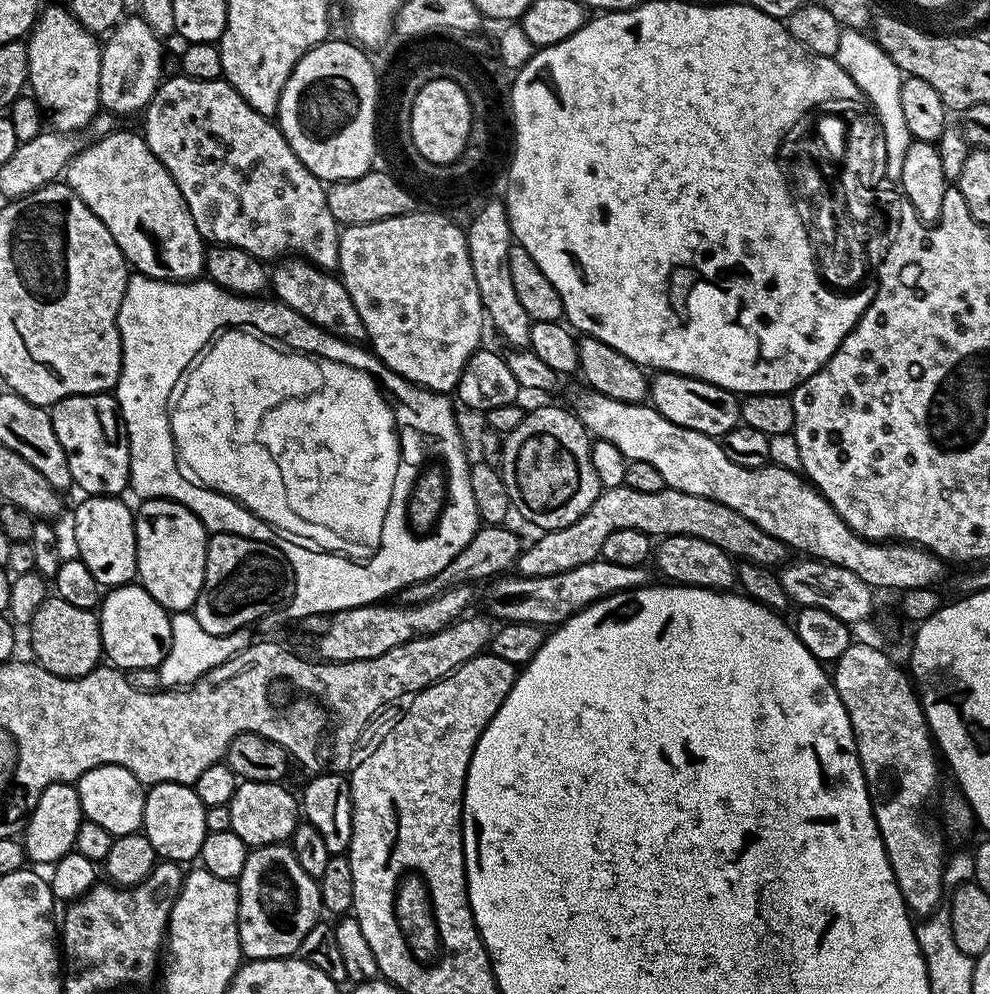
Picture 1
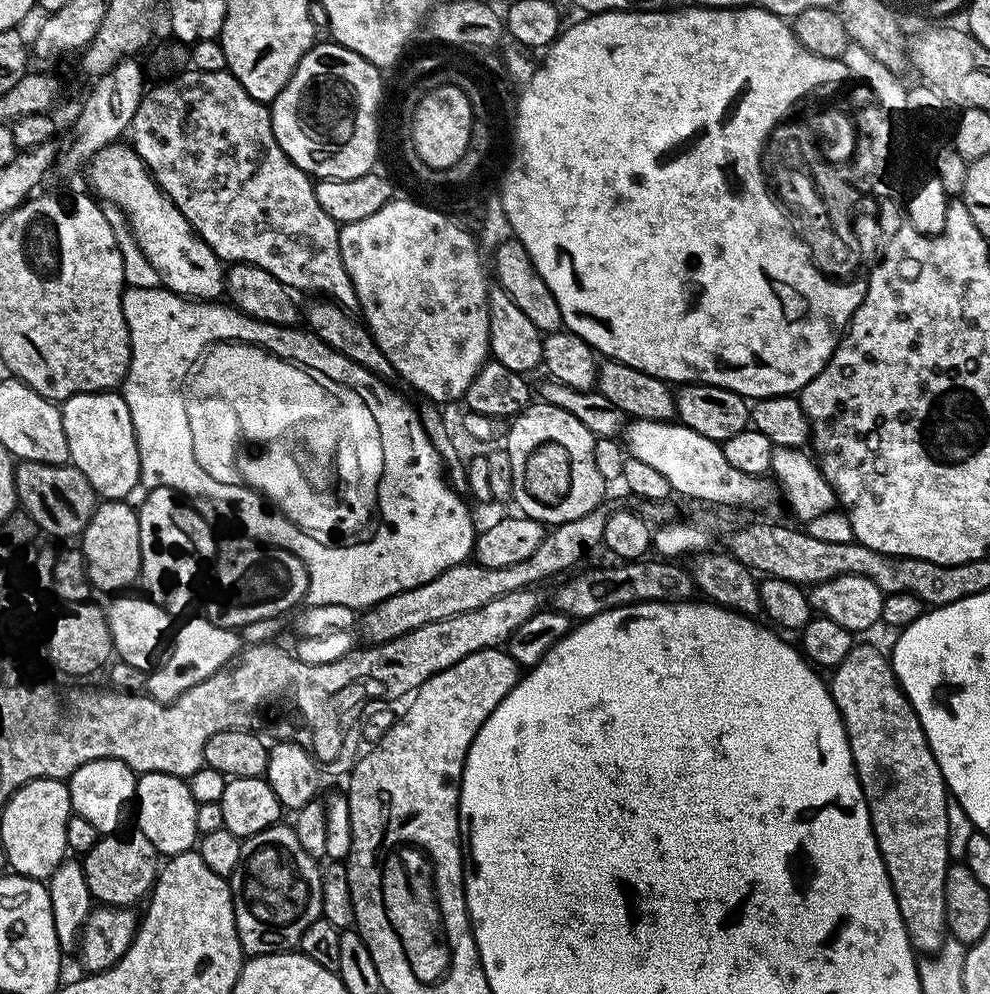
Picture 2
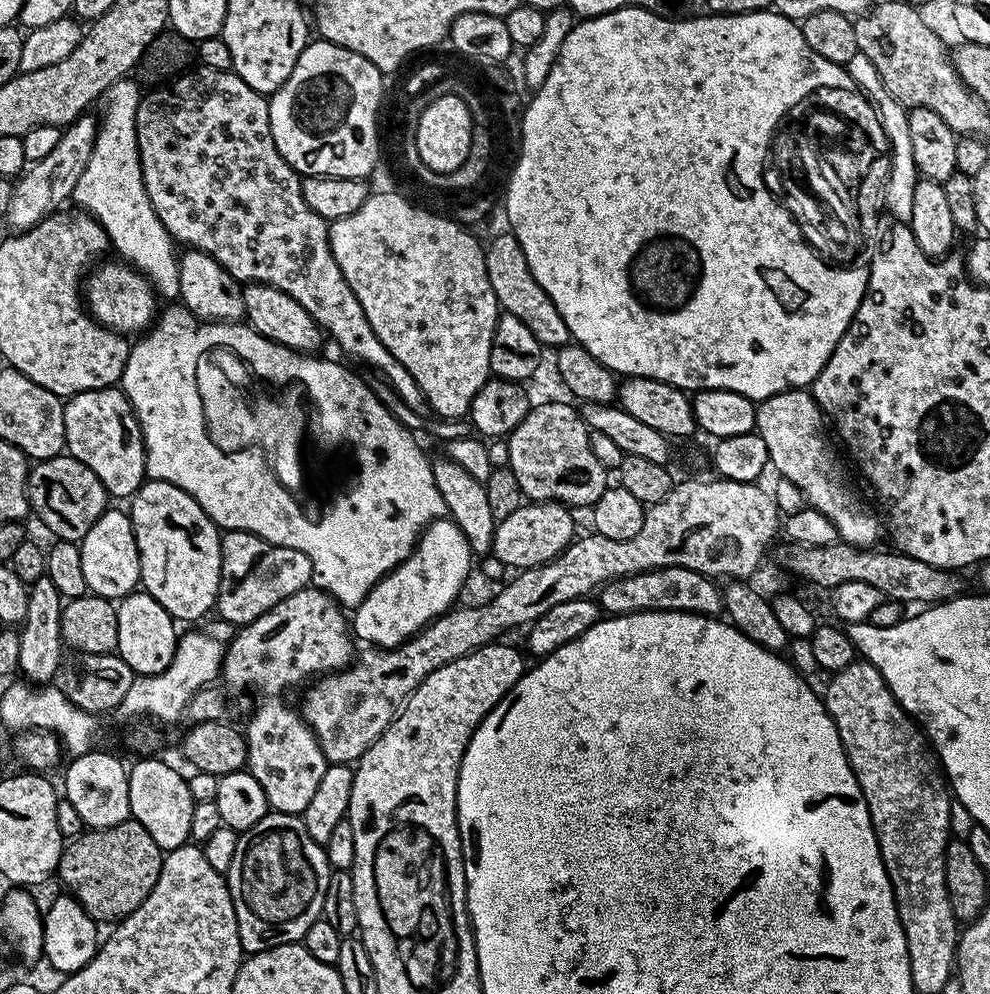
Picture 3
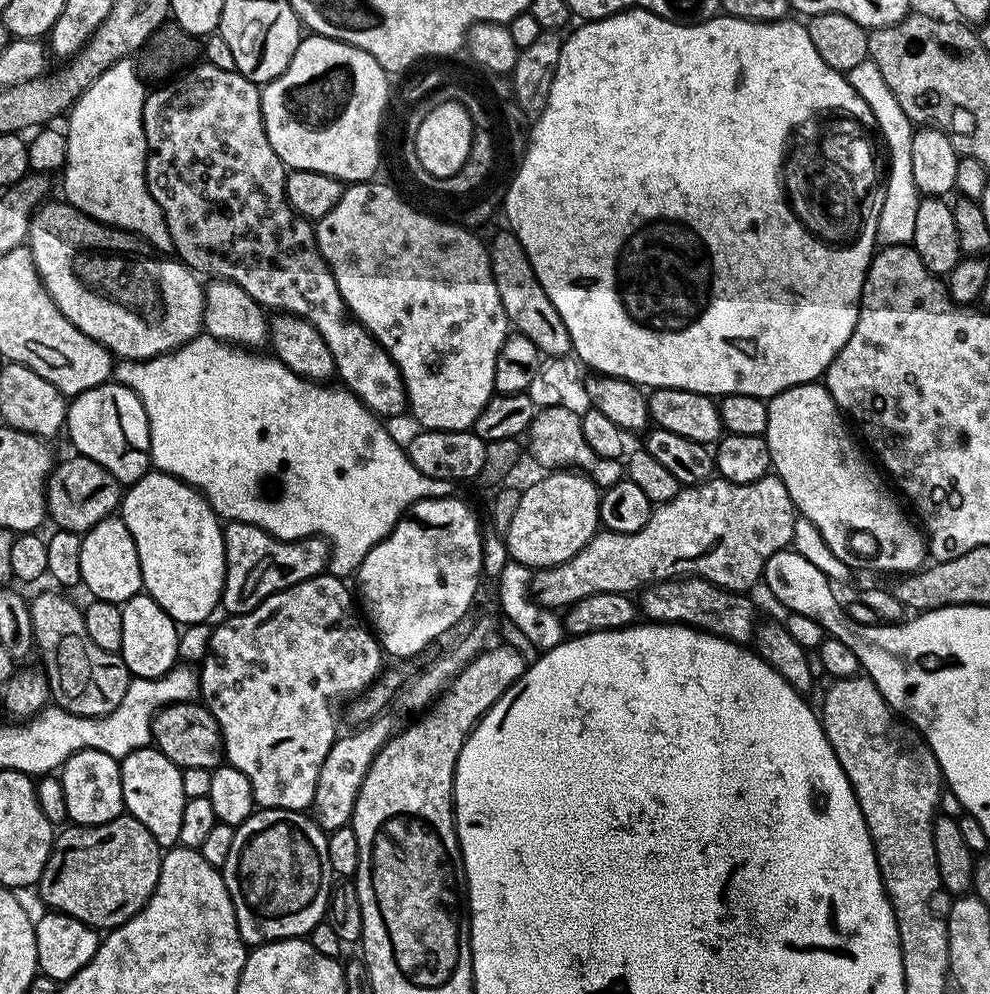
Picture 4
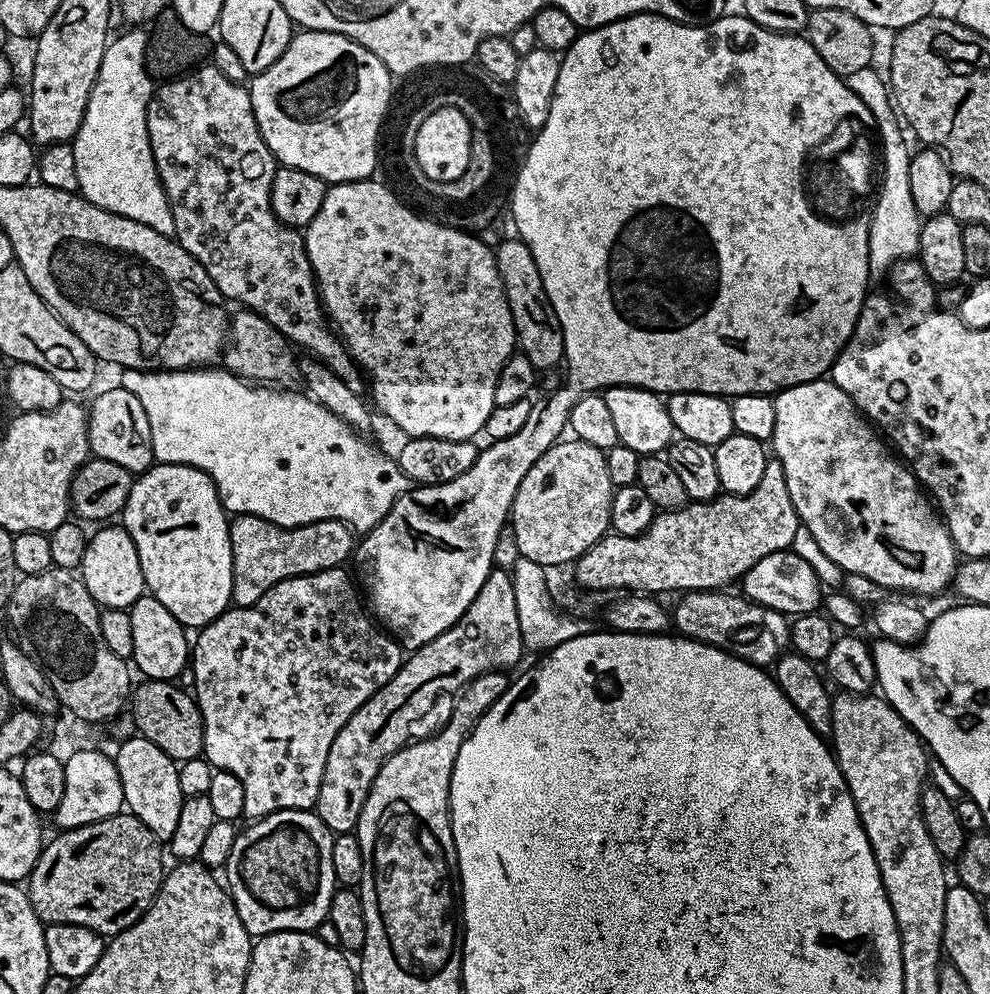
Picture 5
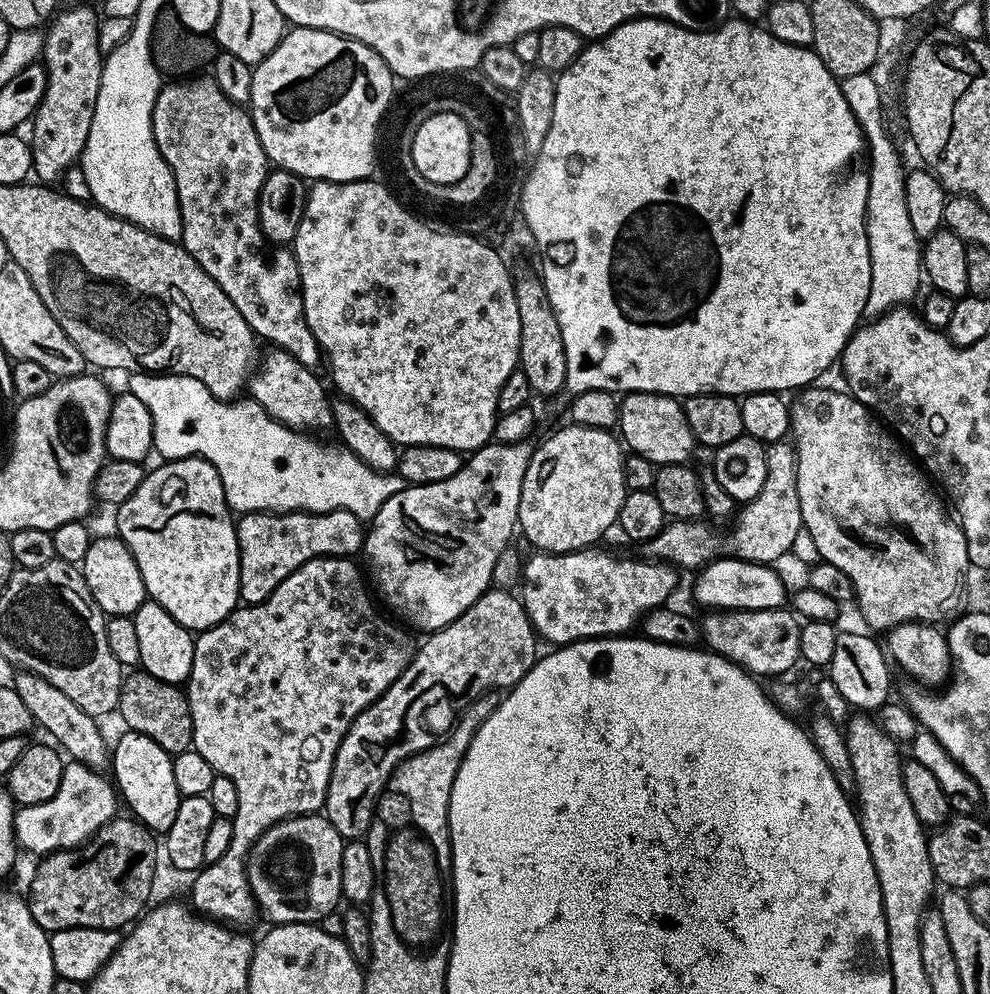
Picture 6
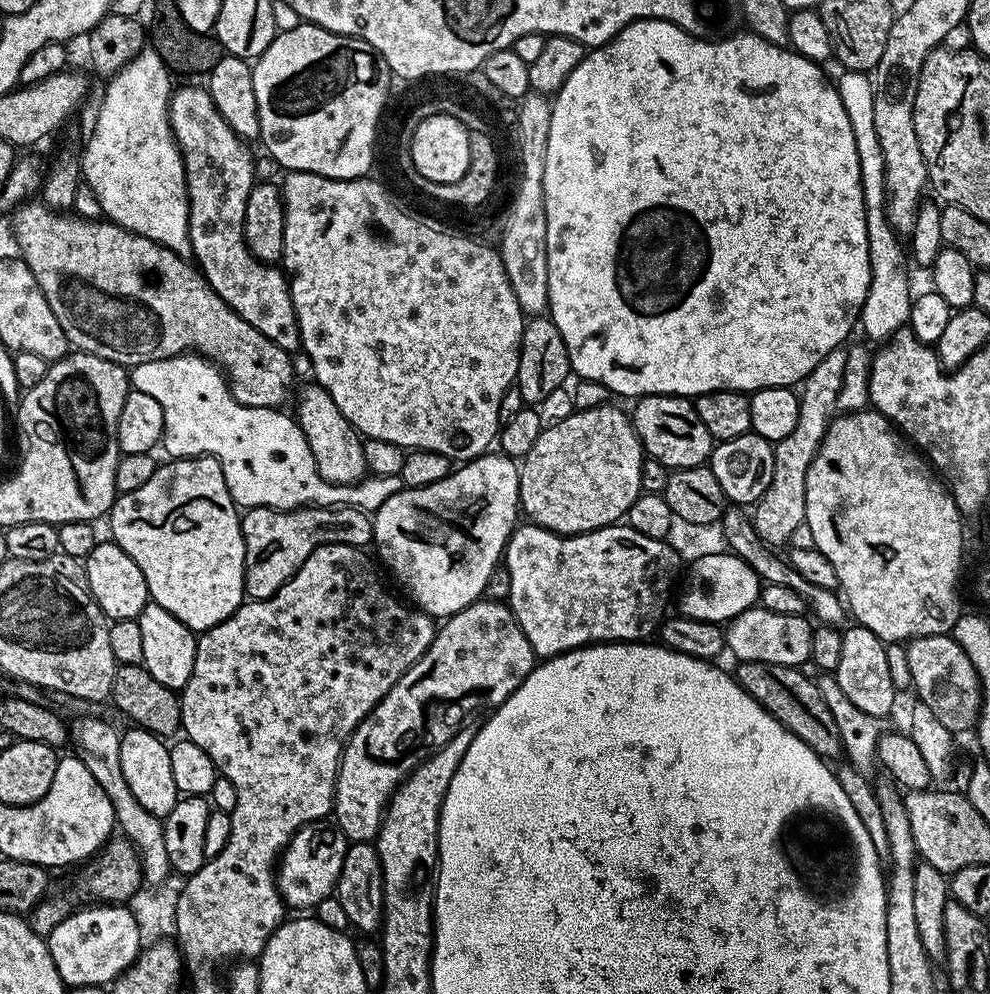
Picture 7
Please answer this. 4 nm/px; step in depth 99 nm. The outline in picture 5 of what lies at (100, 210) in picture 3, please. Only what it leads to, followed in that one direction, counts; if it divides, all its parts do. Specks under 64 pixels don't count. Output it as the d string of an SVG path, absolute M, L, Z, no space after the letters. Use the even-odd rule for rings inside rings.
M140 26L128 31L132 32L122 33L117 40L116 37L109 39L98 78L94 82L94 90L90 94L90 102L86 106L86 114L82 118L82 126L76 139L71 141L74 163L78 166L79 195L94 206L102 206L114 214L122 214L134 222L142 222L150 226L150 230L158 230L158 234L163 236L175 237L174 218L170 214L162 182L158 178L148 137L148 104L152 101L154 91L153 77L148 75L148 68L144 64L148 33Z

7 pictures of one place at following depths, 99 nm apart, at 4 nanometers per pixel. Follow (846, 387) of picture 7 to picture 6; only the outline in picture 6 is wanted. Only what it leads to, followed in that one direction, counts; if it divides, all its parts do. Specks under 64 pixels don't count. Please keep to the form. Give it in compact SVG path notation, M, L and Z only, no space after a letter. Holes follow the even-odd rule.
M777 442L767 445L768 469L766 482L753 500L747 501L737 511L731 525L732 537L728 548L737 560L747 560L754 564L775 565L791 553L798 530L804 527L802 510L798 502L798 482L796 481L796 449L791 443Z

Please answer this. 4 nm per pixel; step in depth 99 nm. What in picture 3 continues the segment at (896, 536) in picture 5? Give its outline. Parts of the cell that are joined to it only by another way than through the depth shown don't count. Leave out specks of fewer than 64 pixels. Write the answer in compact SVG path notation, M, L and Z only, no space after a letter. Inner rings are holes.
M790 388L787 392L779 392L778 394L774 394L770 398L766 398L765 400L759 401L756 404L756 427L754 431L760 435L762 438L762 442L766 442L766 450L768 451L768 463L774 469L777 468L778 471L781 472L782 475L785 476L786 479L789 480L790 483L793 484L794 487L797 488L798 491L801 492L802 495L805 496L807 507L817 508L819 512L822 514L826 514L826 518L830 518L830 522L834 522L834 526L836 527L836 535L839 537L841 541L845 544L853 544L856 548L872 548L875 545L875 540L879 538L880 532L882 536L882 520L879 515L875 516L874 513L871 512L870 509L867 508L866 505L863 504L862 501L859 500L858 497L855 496L854 493L848 489L848 484L844 481L844 468L840 465L840 460L836 457L836 452L834 449L828 445L828 440L824 437L824 424L826 428L826 417L823 412L820 411L820 407L818 406L818 402L816 399L812 397L811 391L805 390L803 388Z

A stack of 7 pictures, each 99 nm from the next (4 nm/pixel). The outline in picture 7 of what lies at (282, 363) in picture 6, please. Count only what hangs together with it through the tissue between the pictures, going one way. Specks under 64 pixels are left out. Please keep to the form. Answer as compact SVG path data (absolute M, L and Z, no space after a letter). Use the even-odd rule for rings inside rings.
M309 382L301 392L299 389L294 400L295 404L294 419L310 446L310 454L314 454L317 474L328 484L359 484L365 479L369 471L364 453L364 440L354 425L346 422L346 414L338 410L334 398L326 394L323 386Z

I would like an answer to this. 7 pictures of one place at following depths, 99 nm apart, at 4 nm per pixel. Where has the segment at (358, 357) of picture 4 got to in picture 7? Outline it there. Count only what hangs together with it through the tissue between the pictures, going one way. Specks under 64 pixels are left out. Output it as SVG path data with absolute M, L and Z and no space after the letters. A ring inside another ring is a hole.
M207 87L180 88L173 91L168 99L168 121L172 127L172 136L184 159L184 173L188 187L188 233L192 243L192 256L208 285L224 299L228 307L233 308L239 316L258 334L266 334L270 342L282 346L289 354L300 348L300 331L294 314L294 302L288 289L288 277L279 267L263 264L252 256L244 241L244 219L246 218L246 198L252 185L257 183L256 168L252 165L252 152L249 145L218 114L214 98L210 98Z

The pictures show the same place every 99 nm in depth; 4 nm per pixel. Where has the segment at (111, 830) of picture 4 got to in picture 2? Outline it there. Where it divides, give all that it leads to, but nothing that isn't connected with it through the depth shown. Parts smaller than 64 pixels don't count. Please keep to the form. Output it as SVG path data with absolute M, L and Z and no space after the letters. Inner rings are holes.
M139 830L131 831L101 835L100 841L89 852L83 853L86 884L90 886L90 894L97 905L127 908L135 905L135 900L143 901L156 883L162 857L146 834Z

